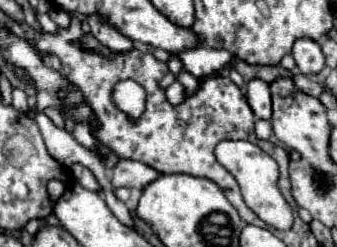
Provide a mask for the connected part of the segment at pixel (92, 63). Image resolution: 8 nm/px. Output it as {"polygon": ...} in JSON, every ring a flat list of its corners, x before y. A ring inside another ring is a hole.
{"polygon":[[72,16,68,28,58,28,56,34,50,32,38,32,34,40,34,50,38,50,40,56,54,54,62,62,62,74,68,78,70,84,74,84,88,106,92,108,96,128,92,134,96,140,112,150,118,158,130,158,144,162,146,166,154,168,160,174,190,174,200,176,216,182,224,196,232,202,232,206,238,210,240,218,248,224,266,226,242,200,240,188,236,178,216,160,214,148,222,140,248,140,260,146,266,154,270,154,278,166,288,166,288,150,282,146,276,146,268,140,258,140,254,134,254,114,250,106,244,106,246,98,240,98,240,110,232,110,232,118,228,118,228,130,208,130,208,126,196,126,196,114,188,114,188,110,196,110,192,102,184,100,178,106,172,106,164,90,160,88,160,78,166,74,166,64,156,60,150,52,142,50,128,50,128,52,112,52,104,44,100,44,92,34,86,34,80,26,80,18],[120,80,136,80,146,90,146,110,140,118,132,120,122,110,118,110,112,102,112,90]]}

